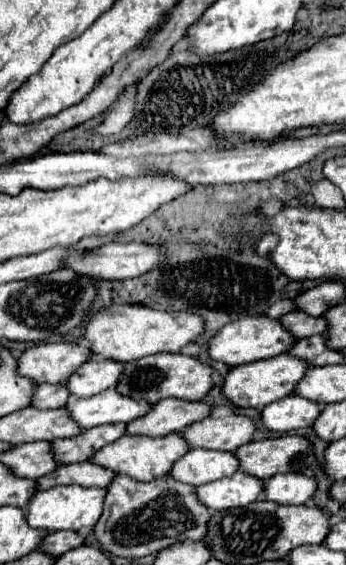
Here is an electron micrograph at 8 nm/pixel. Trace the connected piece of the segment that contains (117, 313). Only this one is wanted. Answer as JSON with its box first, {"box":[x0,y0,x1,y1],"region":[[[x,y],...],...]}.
{"box":[85,305,205,363],"region":[[[111,305],[91,313],[85,339],[89,339],[95,355],[113,357],[121,363],[137,361],[147,355],[171,351],[177,353],[187,343],[193,343],[205,331],[203,317],[187,311],[157,311],[143,305]]]}

